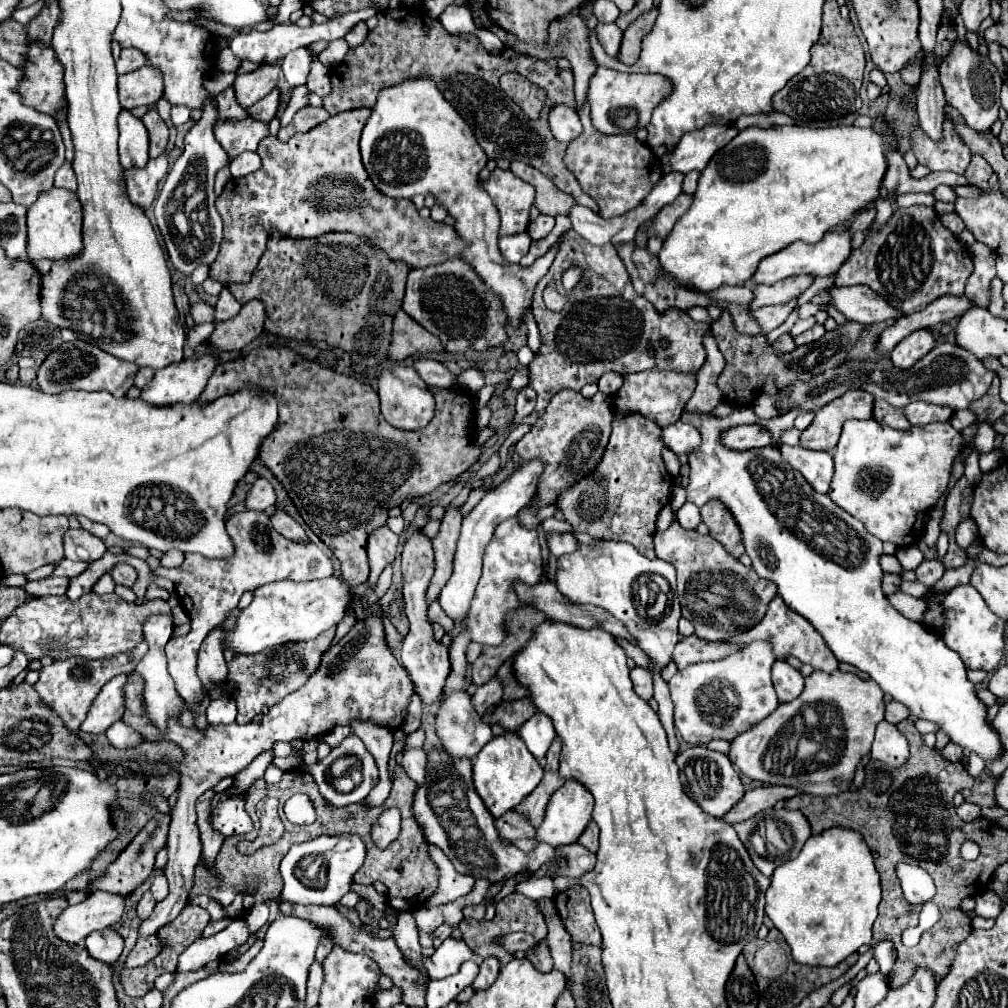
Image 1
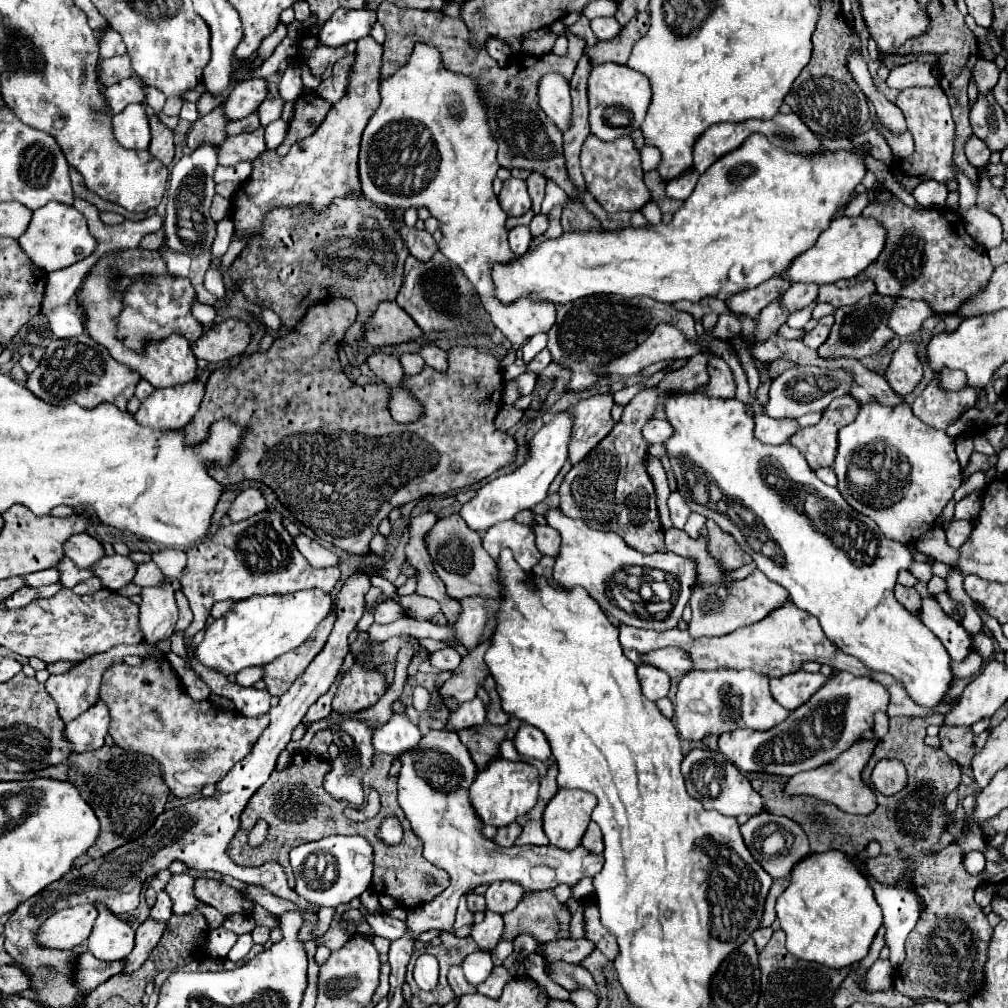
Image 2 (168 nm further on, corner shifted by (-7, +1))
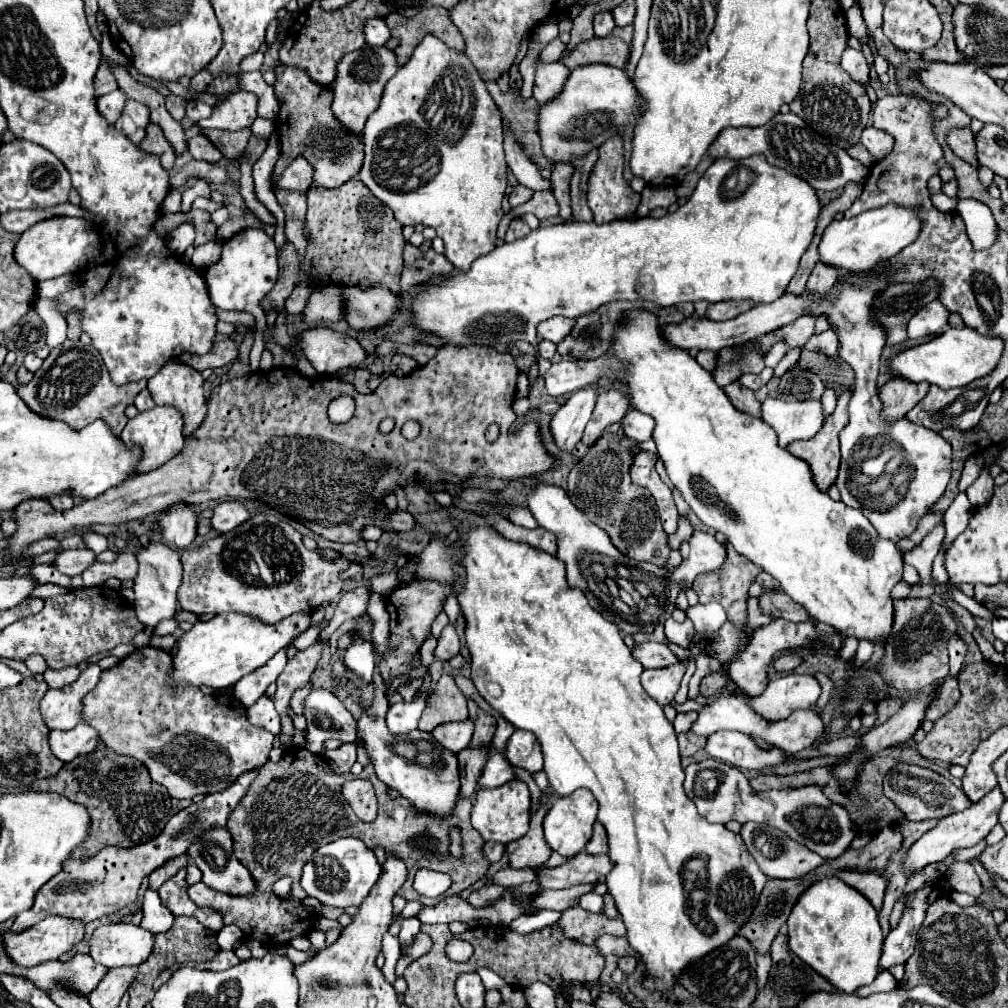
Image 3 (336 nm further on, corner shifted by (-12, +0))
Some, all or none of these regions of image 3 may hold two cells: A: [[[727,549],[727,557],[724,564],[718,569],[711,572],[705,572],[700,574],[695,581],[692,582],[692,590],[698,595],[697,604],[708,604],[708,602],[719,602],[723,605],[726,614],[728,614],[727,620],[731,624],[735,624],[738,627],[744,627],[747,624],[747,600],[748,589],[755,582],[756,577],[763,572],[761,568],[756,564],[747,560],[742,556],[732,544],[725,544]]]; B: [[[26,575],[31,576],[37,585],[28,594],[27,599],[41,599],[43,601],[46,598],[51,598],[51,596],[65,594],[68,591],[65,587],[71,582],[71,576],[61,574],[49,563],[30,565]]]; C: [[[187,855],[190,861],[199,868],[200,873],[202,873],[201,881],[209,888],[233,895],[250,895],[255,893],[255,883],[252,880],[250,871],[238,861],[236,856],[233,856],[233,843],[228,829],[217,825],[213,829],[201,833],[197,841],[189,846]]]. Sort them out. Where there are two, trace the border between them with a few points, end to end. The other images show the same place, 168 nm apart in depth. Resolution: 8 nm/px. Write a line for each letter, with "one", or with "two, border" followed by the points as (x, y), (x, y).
A: one
B: two, border (37, 585), (54, 583), (64, 587)
C: one

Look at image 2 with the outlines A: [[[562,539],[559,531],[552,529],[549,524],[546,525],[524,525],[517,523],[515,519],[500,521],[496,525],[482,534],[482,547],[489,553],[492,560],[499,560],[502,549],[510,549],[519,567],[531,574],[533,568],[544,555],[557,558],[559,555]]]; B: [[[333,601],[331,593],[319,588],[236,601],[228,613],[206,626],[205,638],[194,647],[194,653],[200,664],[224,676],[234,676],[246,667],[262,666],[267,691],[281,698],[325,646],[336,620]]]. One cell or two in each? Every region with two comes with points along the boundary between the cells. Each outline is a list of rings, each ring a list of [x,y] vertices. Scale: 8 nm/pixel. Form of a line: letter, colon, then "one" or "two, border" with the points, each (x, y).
A: two, border (532, 526), (535, 547), (543, 555)
B: two, border (333, 612), (298, 646), (284, 652), (262, 666)

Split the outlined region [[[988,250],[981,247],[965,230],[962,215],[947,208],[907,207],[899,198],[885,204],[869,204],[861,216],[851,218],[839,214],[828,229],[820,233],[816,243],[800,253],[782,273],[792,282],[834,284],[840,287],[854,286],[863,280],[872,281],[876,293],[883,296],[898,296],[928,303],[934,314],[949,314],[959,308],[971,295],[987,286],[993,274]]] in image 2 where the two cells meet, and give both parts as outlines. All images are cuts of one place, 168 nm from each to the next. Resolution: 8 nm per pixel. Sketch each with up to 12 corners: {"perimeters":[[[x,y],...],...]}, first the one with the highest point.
{"perimeters":[[[899,198],[861,213],[877,260],[836,286],[949,314],[987,286],[988,250],[947,208]],[[839,214],[782,273],[834,284],[877,260],[886,229]]]}

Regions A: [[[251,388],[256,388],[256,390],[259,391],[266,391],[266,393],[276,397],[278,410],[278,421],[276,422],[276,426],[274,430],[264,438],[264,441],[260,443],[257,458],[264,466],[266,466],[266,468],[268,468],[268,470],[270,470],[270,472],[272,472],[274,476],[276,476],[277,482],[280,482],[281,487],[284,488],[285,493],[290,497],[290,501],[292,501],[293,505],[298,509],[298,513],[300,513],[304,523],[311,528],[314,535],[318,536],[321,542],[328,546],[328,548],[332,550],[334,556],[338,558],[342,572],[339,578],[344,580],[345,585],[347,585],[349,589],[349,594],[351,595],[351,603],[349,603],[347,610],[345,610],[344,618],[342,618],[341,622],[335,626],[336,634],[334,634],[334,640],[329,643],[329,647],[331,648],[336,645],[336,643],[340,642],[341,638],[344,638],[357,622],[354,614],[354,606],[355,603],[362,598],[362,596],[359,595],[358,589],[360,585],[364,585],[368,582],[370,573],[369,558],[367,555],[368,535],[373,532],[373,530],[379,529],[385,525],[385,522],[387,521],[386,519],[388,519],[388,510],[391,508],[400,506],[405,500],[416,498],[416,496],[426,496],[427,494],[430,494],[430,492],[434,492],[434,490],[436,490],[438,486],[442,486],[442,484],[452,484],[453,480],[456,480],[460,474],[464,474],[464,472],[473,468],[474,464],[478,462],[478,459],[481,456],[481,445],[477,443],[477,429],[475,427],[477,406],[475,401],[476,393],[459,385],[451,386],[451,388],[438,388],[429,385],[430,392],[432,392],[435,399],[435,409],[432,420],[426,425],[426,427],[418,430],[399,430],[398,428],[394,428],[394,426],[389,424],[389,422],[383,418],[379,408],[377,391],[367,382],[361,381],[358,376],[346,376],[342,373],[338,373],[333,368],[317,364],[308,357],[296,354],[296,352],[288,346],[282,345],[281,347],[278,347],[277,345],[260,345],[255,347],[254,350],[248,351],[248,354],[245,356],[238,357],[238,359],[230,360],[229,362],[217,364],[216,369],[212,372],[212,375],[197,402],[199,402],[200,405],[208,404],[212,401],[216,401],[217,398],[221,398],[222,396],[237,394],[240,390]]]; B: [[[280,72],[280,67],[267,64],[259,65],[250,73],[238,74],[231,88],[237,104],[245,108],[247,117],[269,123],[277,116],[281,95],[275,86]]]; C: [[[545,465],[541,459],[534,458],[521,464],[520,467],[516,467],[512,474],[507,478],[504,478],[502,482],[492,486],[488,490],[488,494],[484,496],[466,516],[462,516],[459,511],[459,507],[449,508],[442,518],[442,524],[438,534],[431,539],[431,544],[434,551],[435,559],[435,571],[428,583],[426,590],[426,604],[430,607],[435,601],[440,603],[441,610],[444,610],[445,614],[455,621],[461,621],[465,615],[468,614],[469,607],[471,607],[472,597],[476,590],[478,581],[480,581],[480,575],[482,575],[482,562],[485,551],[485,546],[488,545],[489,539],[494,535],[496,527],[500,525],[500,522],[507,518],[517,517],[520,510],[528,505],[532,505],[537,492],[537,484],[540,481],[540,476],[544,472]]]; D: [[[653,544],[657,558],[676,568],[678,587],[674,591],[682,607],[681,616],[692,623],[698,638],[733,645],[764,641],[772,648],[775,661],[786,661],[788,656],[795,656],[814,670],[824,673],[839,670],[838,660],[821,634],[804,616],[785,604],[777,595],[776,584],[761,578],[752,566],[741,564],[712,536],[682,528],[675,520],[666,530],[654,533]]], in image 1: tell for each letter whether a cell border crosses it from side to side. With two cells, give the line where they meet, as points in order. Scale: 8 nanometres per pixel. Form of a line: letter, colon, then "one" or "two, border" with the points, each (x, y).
A: one
B: two, border (274, 86), (266, 95), (246, 110)
C: two, border (463, 516), (454, 550), (452, 570), (437, 600)
D: two, border (777, 595), (769, 602), (763, 616), (752, 627), (733, 634), (724, 640)

